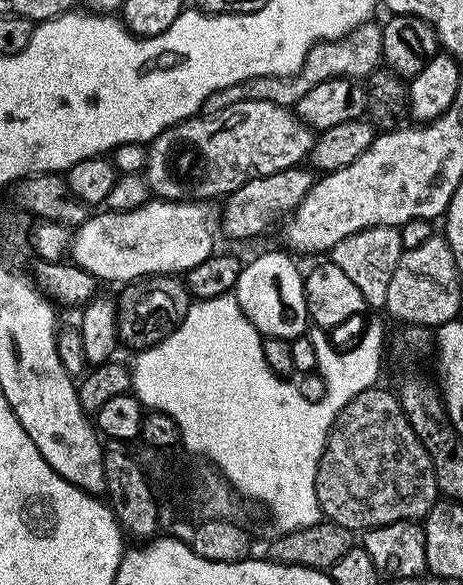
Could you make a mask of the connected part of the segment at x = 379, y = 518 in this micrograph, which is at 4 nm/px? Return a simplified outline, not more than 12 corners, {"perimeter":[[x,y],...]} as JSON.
{"perimeter":[[358,392],[316,473],[327,521],[422,520],[434,464],[399,397]]}

